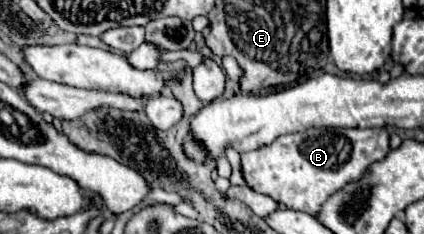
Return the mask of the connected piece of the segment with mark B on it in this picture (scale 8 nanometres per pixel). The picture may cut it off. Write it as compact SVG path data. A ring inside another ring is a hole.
M385 127L367 129L307 129L295 135L281 135L275 143L241 155L247 185L269 195L287 209L317 215L319 207L347 183L363 179L367 167L389 155L389 131Z

